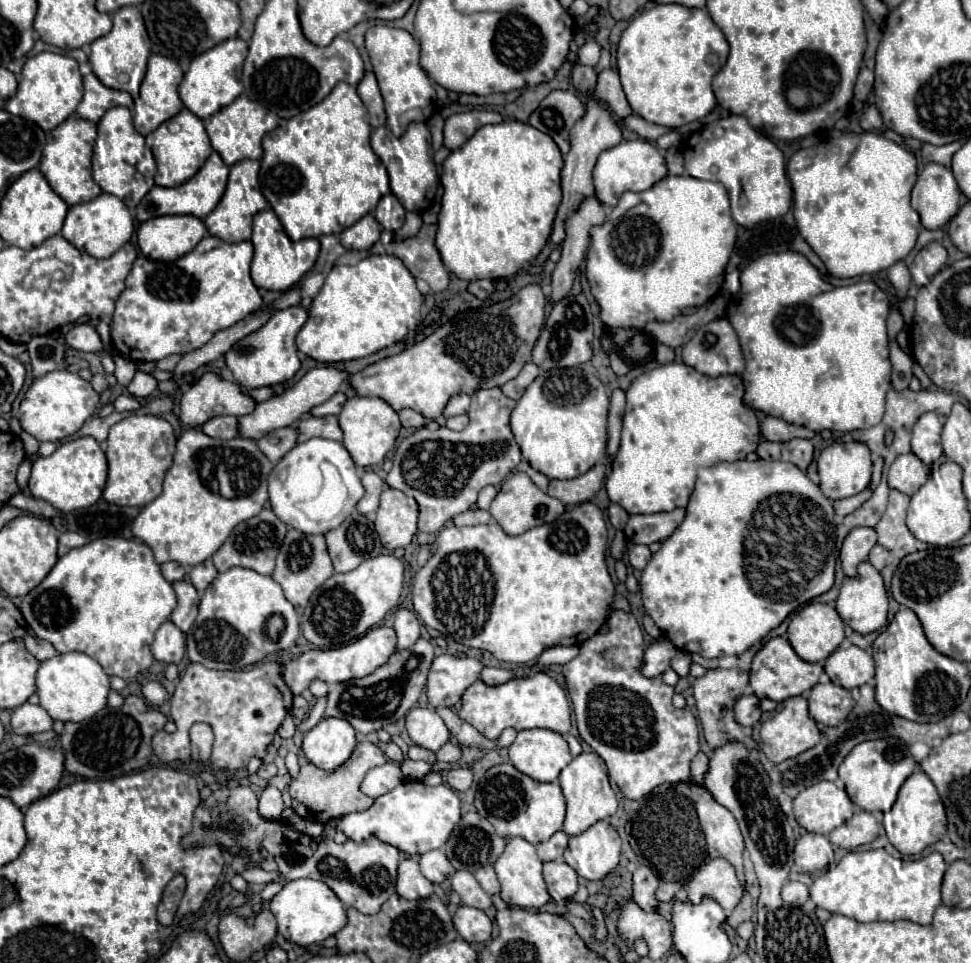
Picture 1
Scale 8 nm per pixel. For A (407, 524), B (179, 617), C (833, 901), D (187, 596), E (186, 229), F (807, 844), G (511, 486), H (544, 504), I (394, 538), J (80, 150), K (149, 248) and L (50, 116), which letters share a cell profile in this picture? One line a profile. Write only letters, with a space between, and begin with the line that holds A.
A I
B D
C
E K
F
G H
J
L

